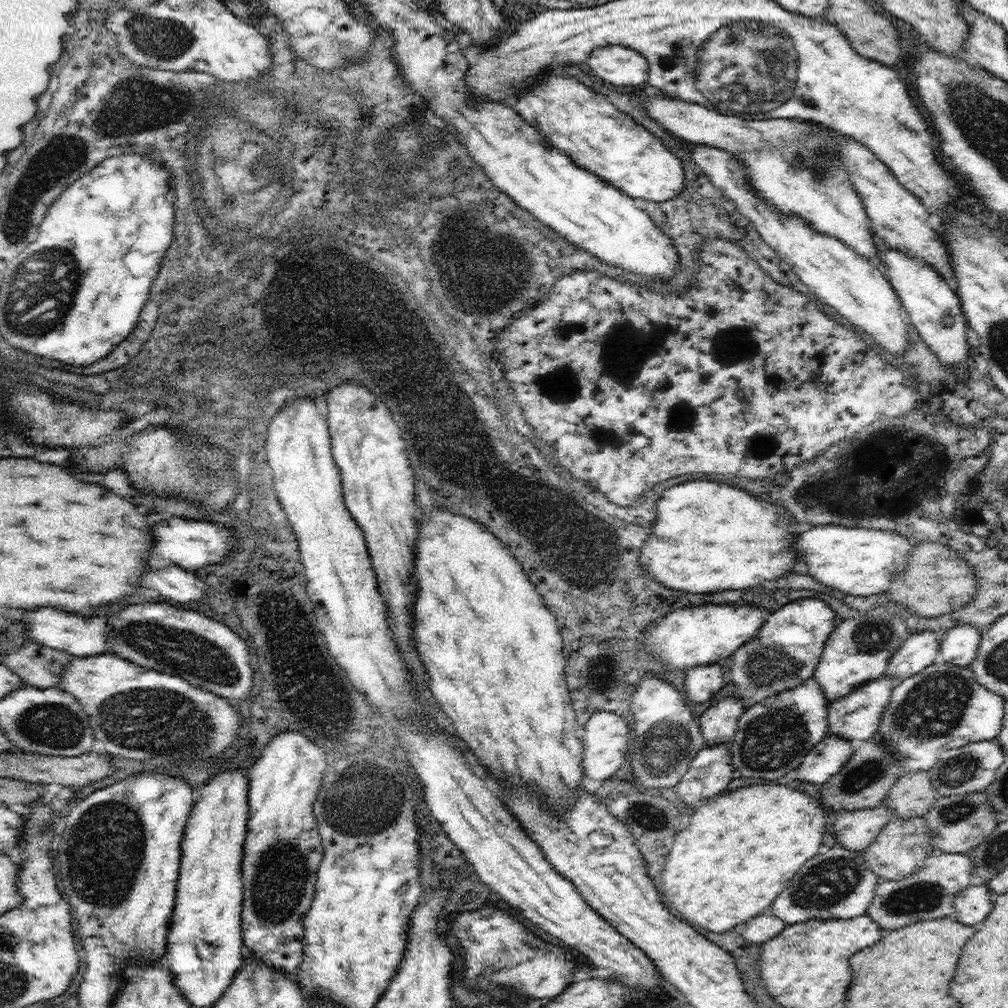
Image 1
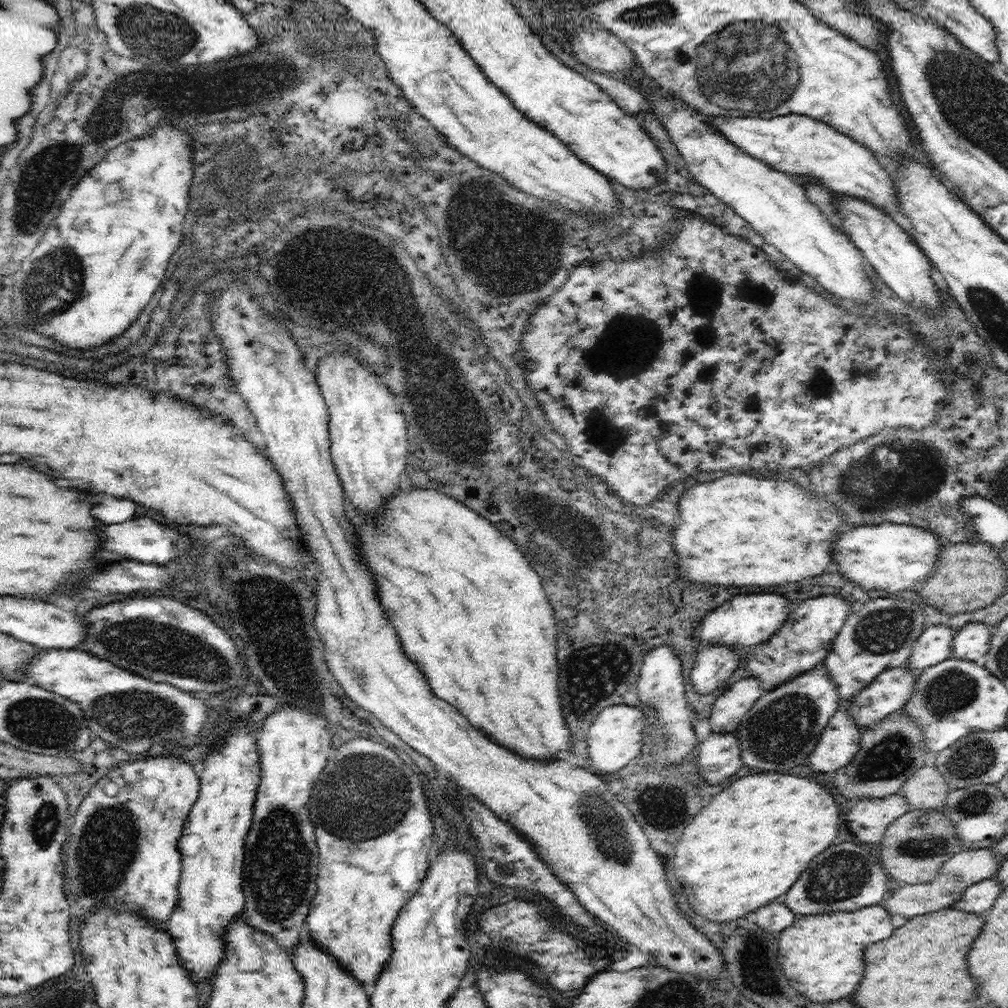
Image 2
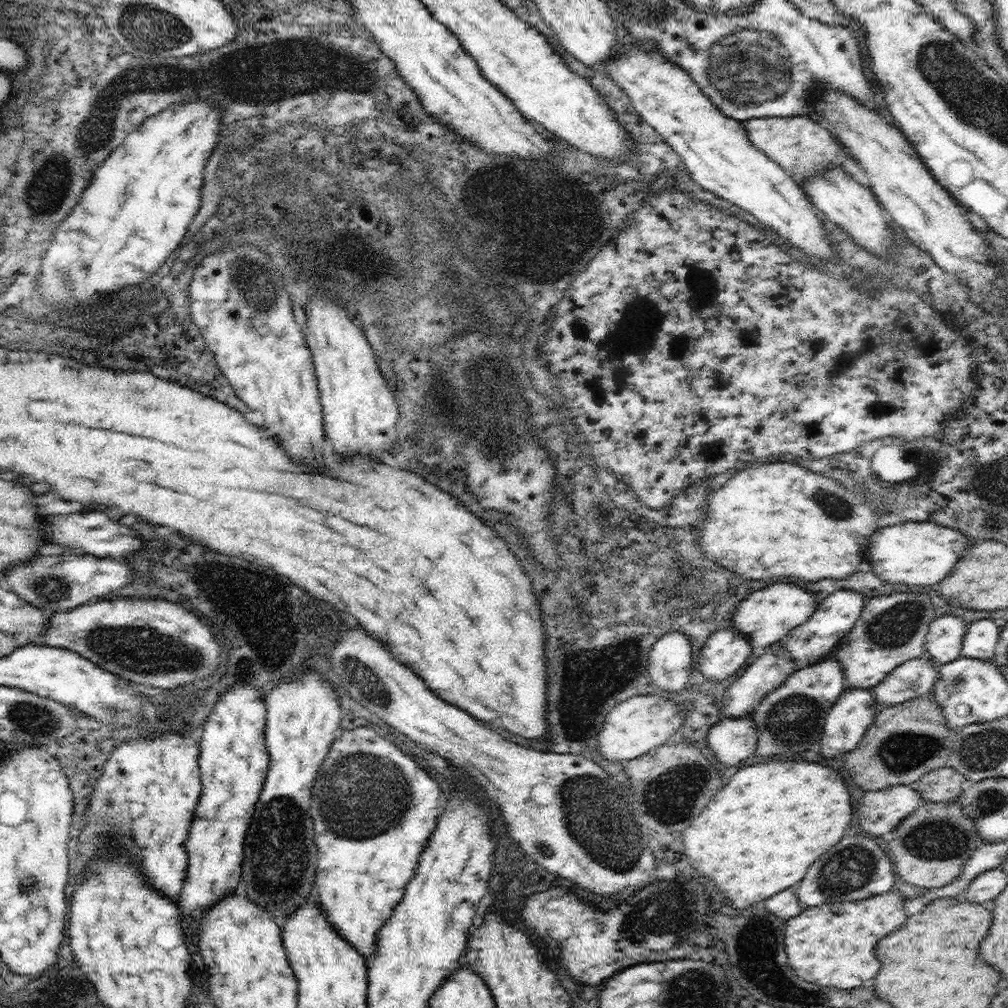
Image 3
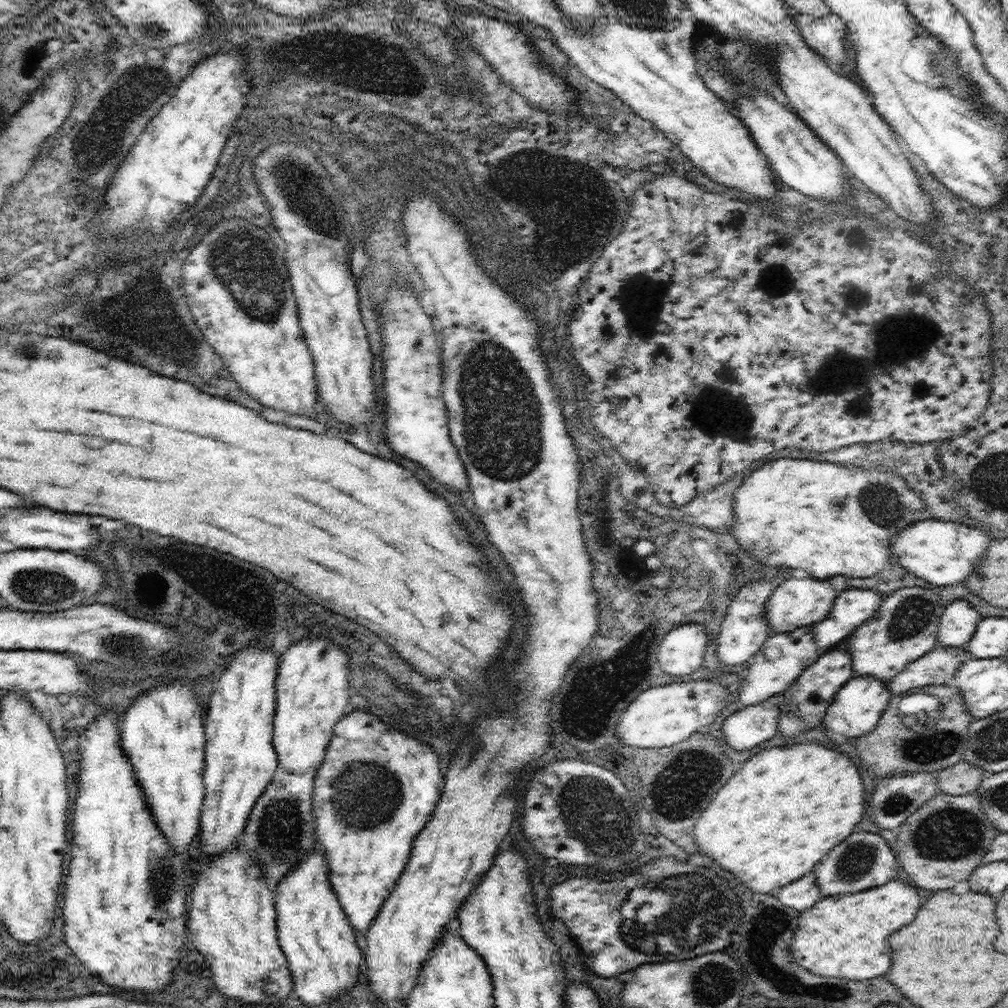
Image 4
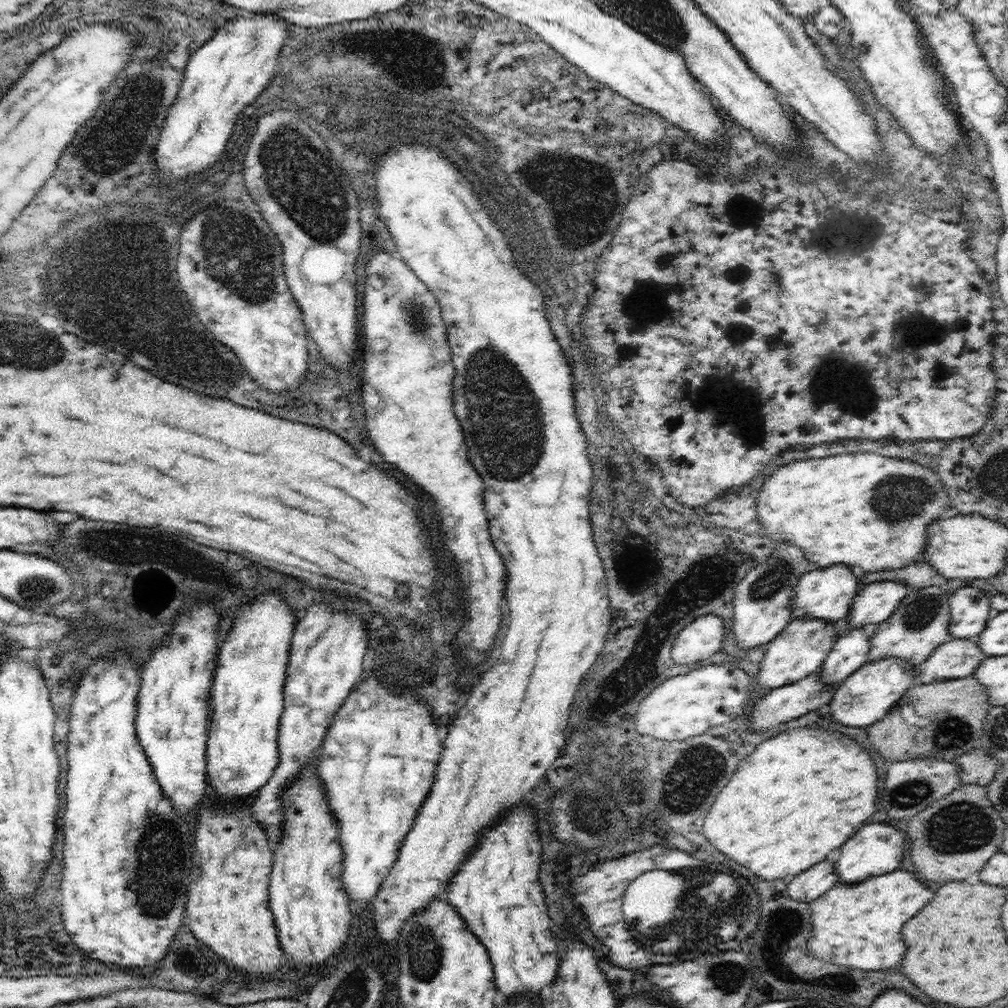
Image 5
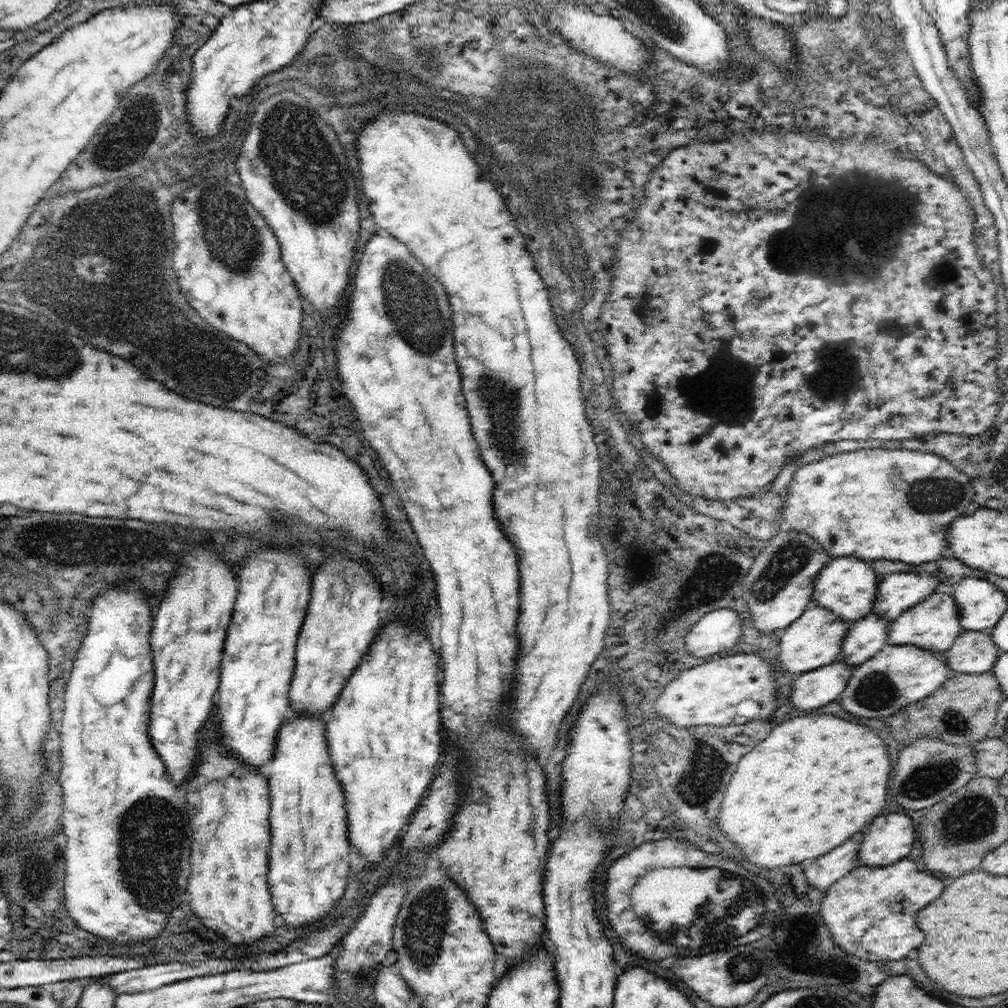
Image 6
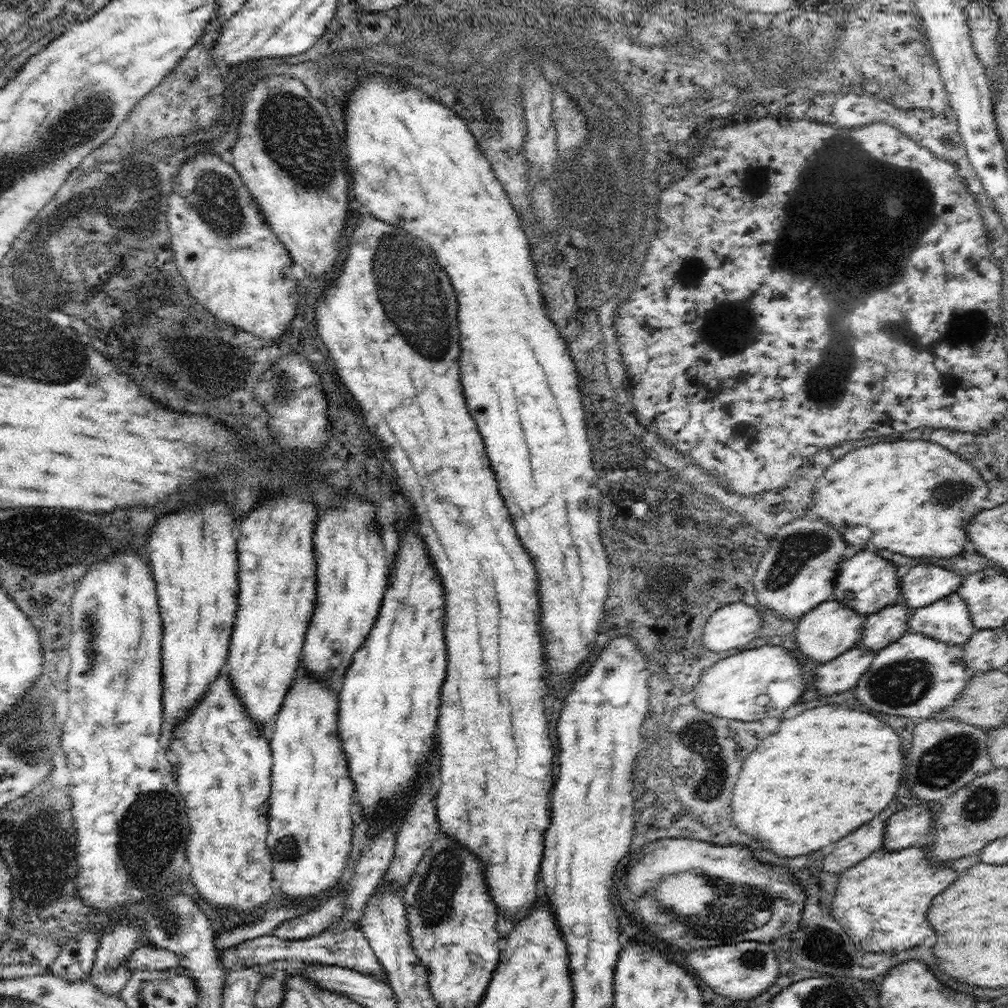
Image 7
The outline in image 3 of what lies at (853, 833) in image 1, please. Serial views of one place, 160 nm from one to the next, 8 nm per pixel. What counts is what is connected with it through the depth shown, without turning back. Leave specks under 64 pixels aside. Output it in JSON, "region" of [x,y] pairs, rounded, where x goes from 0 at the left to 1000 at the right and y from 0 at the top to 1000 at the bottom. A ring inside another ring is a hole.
{"region":[[[890,778],[875,784],[857,785],[851,800],[855,823],[867,829],[887,824],[916,796],[907,779]]]}

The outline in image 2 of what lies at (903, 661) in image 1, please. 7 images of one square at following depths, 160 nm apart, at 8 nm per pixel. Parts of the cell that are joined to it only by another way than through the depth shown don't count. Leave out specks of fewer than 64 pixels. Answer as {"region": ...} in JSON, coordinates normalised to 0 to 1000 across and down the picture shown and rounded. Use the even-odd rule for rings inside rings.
{"region":[[[922,621],[915,626],[906,639],[899,662],[905,671],[913,671],[920,663],[943,653],[945,631],[939,621]]]}

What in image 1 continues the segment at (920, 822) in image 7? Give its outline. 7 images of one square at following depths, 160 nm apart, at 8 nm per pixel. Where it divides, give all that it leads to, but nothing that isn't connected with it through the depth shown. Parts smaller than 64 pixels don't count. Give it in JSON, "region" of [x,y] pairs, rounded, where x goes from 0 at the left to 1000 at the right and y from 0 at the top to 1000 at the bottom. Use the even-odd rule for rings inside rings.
{"region":[[[829,836],[818,847],[811,847],[801,853],[796,861],[783,873],[782,879],[770,890],[764,903],[766,908],[774,911],[780,918],[798,916],[802,913],[836,913],[859,907],[867,891],[873,871],[865,865],[857,853],[858,843],[845,845]]]}

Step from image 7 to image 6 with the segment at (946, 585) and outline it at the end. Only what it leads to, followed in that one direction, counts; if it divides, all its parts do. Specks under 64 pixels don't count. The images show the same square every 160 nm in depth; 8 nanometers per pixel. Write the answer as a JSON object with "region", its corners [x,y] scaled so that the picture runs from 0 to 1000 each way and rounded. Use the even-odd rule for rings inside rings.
{"region":[[[889,567],[878,570],[870,581],[868,598],[864,607],[876,609],[881,616],[888,616],[897,606],[929,586],[931,575],[923,569]]]}

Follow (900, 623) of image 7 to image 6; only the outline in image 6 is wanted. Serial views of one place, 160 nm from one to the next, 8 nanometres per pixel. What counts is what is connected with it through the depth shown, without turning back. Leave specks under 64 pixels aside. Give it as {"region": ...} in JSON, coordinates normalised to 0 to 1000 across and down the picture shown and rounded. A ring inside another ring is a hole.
{"region":[[[868,607],[842,617],[833,653],[849,662],[864,654],[880,638],[882,619],[876,609]]]}

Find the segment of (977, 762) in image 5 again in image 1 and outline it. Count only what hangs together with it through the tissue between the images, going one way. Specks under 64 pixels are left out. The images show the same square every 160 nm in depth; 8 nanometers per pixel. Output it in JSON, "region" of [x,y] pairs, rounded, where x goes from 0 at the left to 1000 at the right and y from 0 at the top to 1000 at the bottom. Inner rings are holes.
{"region":[[[910,764],[892,770],[884,780],[879,797],[891,812],[899,813],[917,810],[925,802],[928,790],[920,765]]]}

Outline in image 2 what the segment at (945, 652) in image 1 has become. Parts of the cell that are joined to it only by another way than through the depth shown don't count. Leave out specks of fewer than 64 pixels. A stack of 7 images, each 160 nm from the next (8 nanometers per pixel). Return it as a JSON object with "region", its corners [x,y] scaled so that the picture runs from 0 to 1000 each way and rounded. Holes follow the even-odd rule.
{"region":[[[961,617],[945,631],[944,651],[946,654],[973,657],[978,651],[985,623],[974,617]]]}

